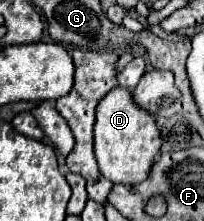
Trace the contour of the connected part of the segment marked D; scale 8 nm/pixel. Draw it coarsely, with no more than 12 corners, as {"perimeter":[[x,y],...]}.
{"perimeter":[[131,92],[97,104],[95,158],[115,184],[141,184],[161,148]]}

